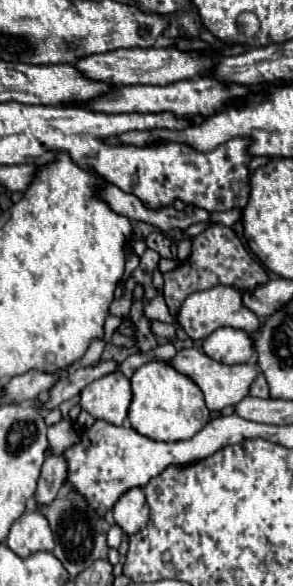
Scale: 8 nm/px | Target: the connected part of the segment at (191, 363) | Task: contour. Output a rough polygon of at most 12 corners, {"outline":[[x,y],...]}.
{"outline":[[195,348],[171,364],[205,394],[209,410],[249,396],[257,364],[223,364]]}

